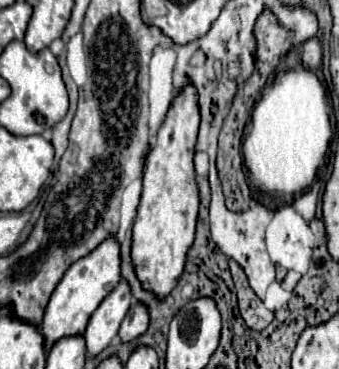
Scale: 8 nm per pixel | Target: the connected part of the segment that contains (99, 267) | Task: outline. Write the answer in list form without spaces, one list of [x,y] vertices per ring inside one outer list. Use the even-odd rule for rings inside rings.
[[[109,235],[95,251],[85,255],[83,259],[77,259],[63,275],[59,285],[55,287],[51,301],[47,305],[41,333],[45,335],[45,349],[49,351],[53,343],[67,335],[83,335],[87,327],[87,319],[91,313],[99,307],[99,303],[113,291],[113,287],[121,281],[121,245],[115,239],[115,235]]]

